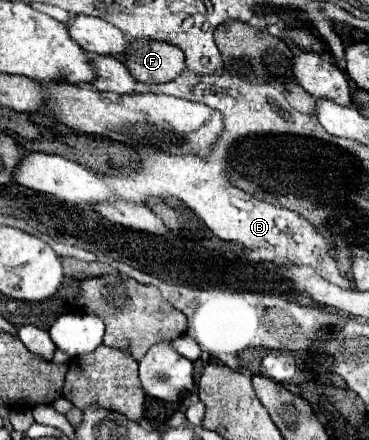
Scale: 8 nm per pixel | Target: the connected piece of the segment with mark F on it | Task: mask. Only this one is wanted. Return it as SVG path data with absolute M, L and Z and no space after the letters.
M128 37L128 47L126 47L122 57L118 55L118 59L124 61L126 69L140 83L148 83L148 85L168 83L168 81L176 79L182 73L182 69L184 69L184 53L176 45L170 45L166 41L154 41L154 39L134 39L134 37Z

